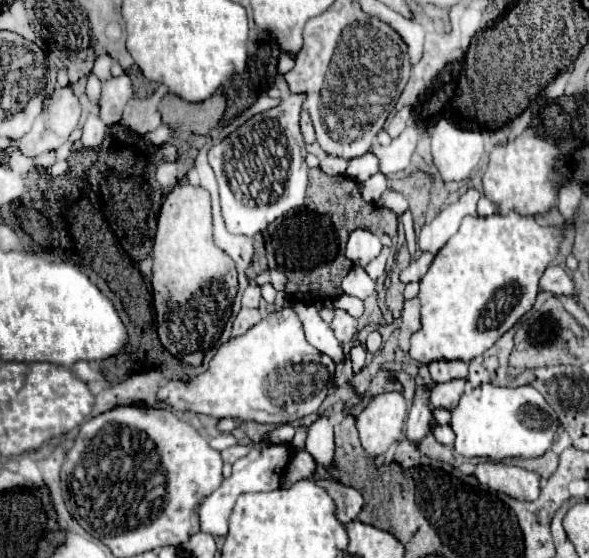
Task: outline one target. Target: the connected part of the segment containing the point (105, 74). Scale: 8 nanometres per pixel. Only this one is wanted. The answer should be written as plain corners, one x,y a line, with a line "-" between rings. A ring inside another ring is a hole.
101,55
97,61
95,61
95,67
93,67
93,73
99,77
99,81
109,81
113,75
111,75
111,63
113,59
109,55

